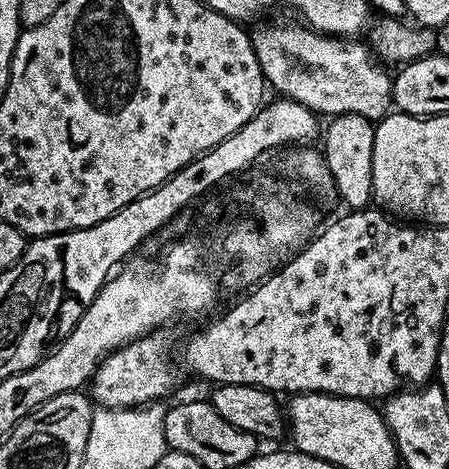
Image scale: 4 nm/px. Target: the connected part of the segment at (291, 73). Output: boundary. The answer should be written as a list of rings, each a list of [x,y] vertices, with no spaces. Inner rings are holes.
[[[274,19],[271,23],[262,23],[255,31],[249,32],[254,52],[260,61],[262,78],[269,86],[271,83],[278,90],[275,92],[279,96],[300,101],[300,105],[322,117],[356,113],[360,117],[379,121],[391,113],[394,80],[391,72],[386,72],[389,70],[375,58],[365,42],[355,41],[350,37],[323,35],[313,27],[307,27],[305,22],[297,22],[293,23],[290,19]]]

